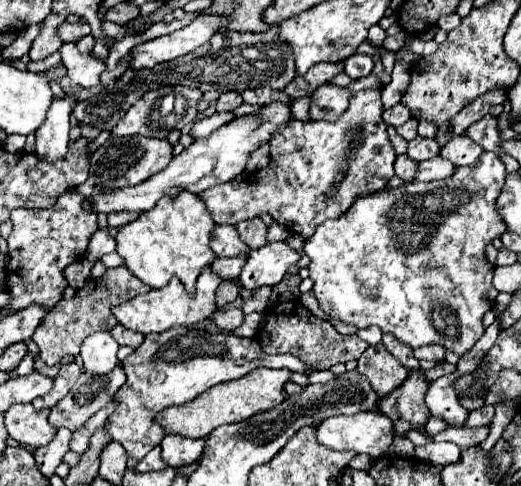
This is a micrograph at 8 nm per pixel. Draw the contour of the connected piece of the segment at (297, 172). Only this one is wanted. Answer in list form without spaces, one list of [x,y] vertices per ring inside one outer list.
[[[362,90],[354,94],[348,110],[336,122],[314,122],[314,120],[290,122],[290,126],[284,126],[276,134],[272,134],[270,158],[272,160],[266,168],[254,172],[246,180],[242,182],[232,180],[222,186],[210,188],[202,192],[200,198],[212,212],[212,218],[216,224],[236,226],[242,220],[252,220],[252,218],[270,214],[274,222],[286,226],[290,232],[296,232],[302,238],[310,238],[316,226],[320,226],[330,218],[342,216],[358,196],[382,190],[388,184],[388,180],[394,176],[396,154],[392,150],[386,124],[382,120],[380,92]]]

